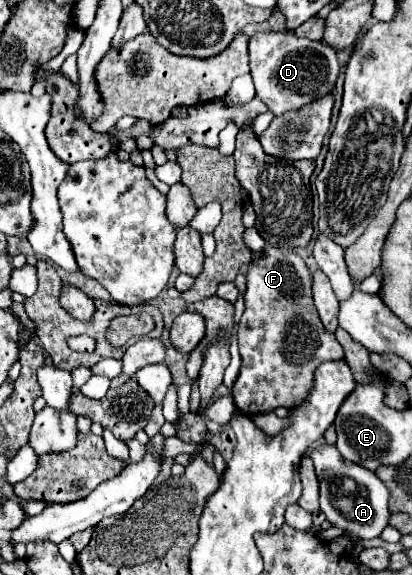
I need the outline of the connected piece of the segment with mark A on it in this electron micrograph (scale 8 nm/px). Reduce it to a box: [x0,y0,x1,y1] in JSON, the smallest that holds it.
[310,445,392,539]

